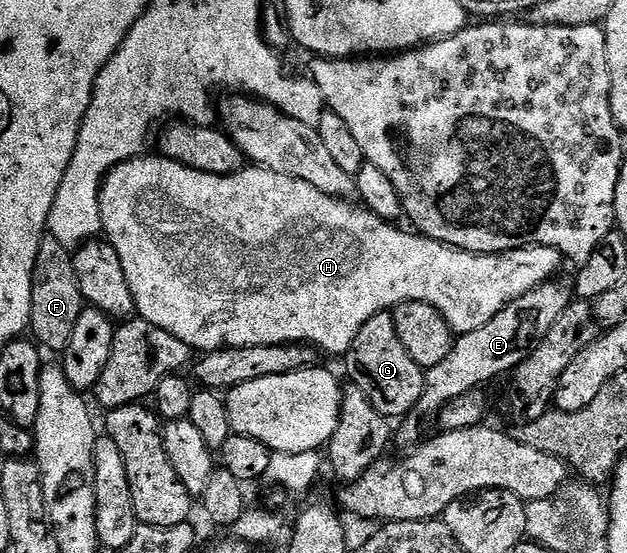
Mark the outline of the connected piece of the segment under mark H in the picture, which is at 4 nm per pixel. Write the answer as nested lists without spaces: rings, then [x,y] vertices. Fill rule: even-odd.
[[[149,156],[132,157],[129,161],[116,165],[105,176],[101,187],[101,228],[109,244],[115,247],[119,263],[123,263],[127,287],[134,297],[136,316],[147,319],[147,323],[155,323],[155,327],[163,327],[163,331],[175,335],[175,339],[183,339],[183,343],[187,343],[193,351],[302,344],[311,345],[322,354],[344,355],[348,353],[351,343],[355,343],[355,335],[359,335],[359,327],[363,327],[367,319],[392,310],[393,306],[402,305],[404,301],[422,301],[435,307],[441,312],[443,319],[447,319],[454,334],[479,331],[479,327],[483,327],[483,323],[491,323],[491,319],[495,319],[495,315],[499,315],[499,311],[503,311],[507,303],[527,295],[527,291],[539,287],[543,282],[556,278],[557,268],[563,264],[558,249],[542,245],[508,249],[505,253],[469,253],[466,249],[455,249],[413,231],[404,233],[397,229],[401,227],[379,219],[364,207],[349,205],[353,203],[327,195],[319,191],[319,187],[311,187],[311,183],[303,179],[295,179],[291,175],[276,173],[264,167],[246,167],[231,175],[207,175],[207,171],[183,167],[183,163],[172,161],[170,157]]]

